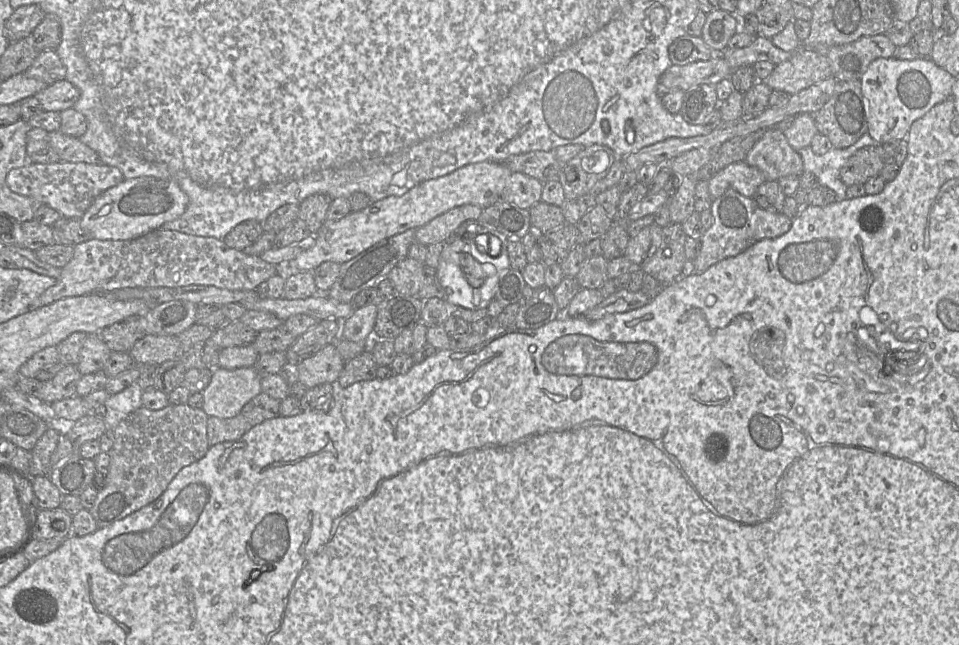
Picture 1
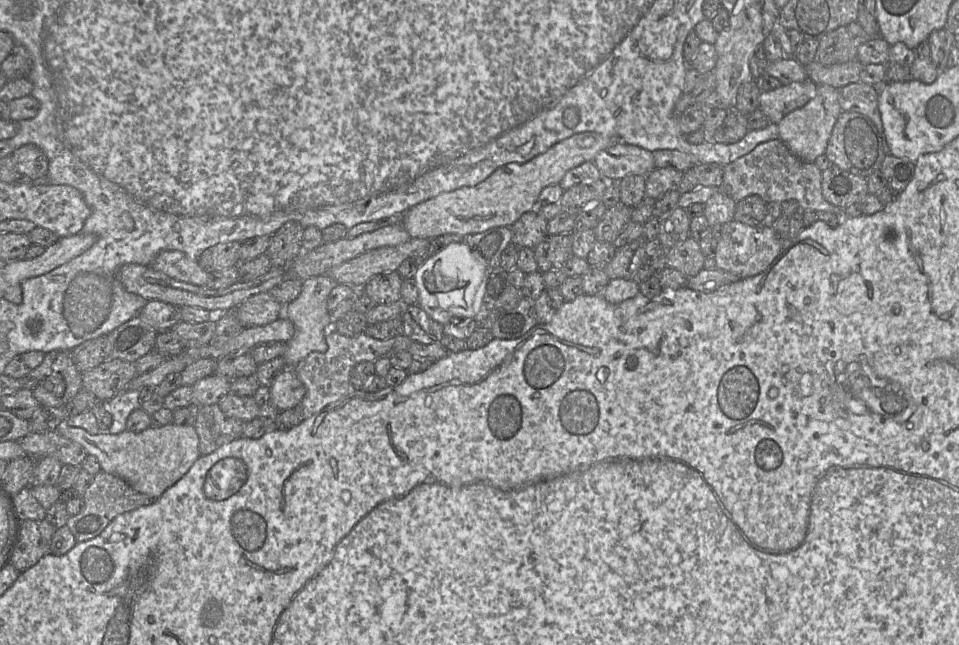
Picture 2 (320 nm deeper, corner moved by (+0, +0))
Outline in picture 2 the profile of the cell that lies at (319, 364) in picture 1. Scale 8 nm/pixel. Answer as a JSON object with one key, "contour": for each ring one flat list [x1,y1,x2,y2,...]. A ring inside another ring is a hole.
{"contour":[[294,369,280,373,270,387,270,401,280,411,300,405,306,394,306,388,297,377]]}

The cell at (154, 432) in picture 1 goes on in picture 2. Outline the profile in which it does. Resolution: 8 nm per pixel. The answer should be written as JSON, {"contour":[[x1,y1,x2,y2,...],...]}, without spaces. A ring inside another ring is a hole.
{"contour":[[102,470,94,476,91,485,81,498,85,503,84,508,77,515,70,516,66,523,77,542,98,536,119,514,148,505,155,500,136,491,124,479]]}

